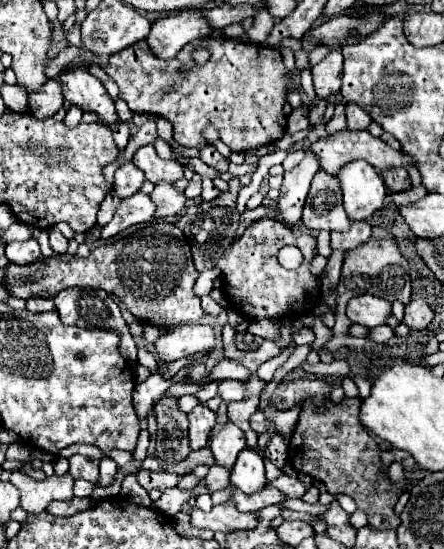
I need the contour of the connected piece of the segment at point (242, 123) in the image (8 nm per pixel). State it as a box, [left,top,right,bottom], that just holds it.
[101,36,287,152]

